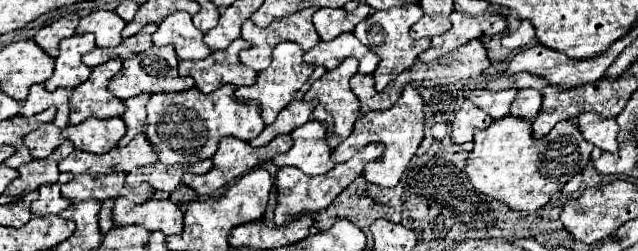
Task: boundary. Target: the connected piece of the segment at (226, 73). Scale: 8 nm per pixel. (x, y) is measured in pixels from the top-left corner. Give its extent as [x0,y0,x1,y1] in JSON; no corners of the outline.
[178,39,258,93]

